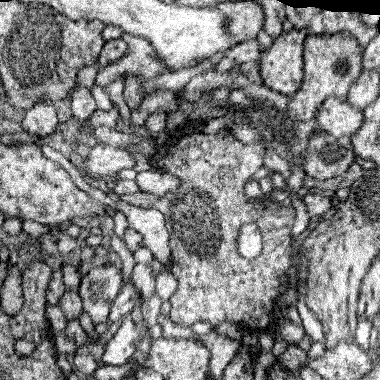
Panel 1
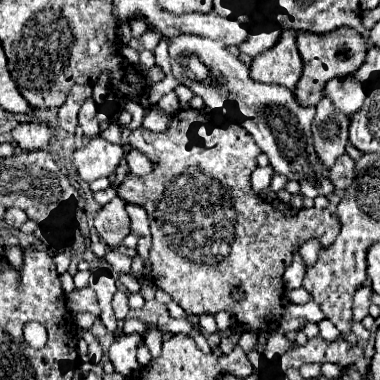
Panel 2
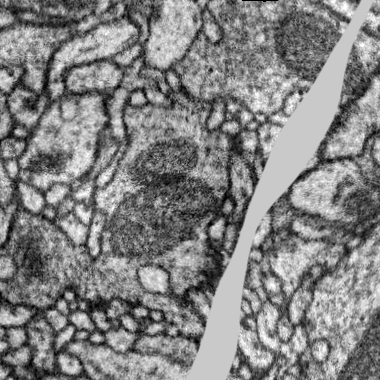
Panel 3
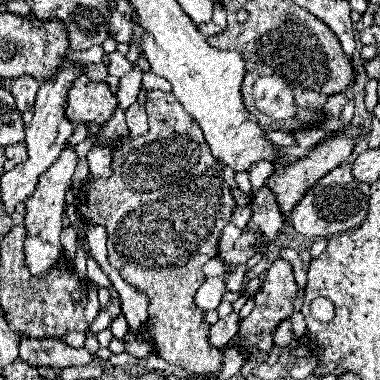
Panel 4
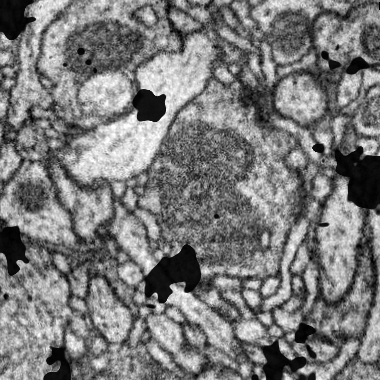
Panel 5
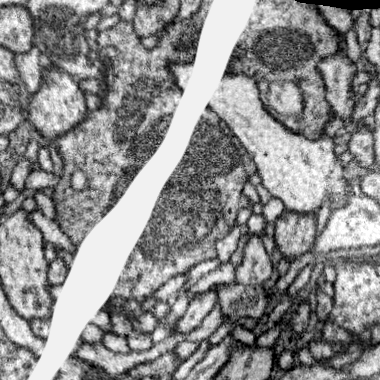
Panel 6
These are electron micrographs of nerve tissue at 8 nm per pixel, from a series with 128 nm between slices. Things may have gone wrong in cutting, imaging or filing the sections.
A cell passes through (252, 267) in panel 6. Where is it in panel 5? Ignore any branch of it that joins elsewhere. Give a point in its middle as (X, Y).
(130, 273)

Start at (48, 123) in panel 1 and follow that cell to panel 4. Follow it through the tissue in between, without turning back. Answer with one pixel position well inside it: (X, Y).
(369, 167)

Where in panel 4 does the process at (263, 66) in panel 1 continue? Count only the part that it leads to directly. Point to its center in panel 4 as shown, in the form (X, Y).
(90, 102)

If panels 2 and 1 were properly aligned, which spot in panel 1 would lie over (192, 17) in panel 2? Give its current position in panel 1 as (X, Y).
(201, 18)

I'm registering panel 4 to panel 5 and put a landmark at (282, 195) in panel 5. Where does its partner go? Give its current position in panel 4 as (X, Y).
(92, 196)

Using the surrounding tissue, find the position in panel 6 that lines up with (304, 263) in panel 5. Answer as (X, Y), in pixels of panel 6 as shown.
(52, 245)

